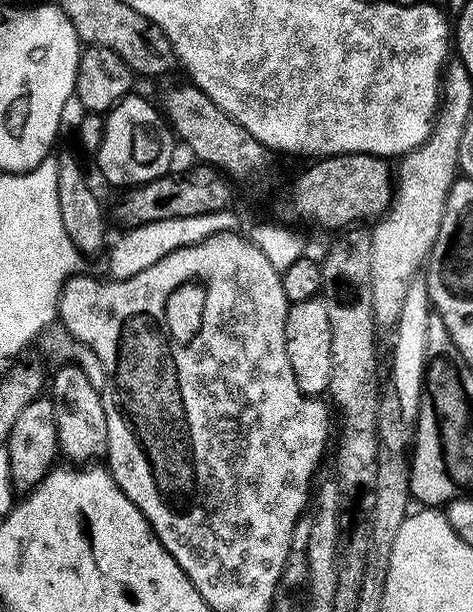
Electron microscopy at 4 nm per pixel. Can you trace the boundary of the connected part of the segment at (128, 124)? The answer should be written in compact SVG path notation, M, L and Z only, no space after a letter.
M123 96L107 113L102 134L102 146L94 153L100 172L112 184L123 190L148 184L160 176L169 175L172 164L174 133L161 109L144 96Z

